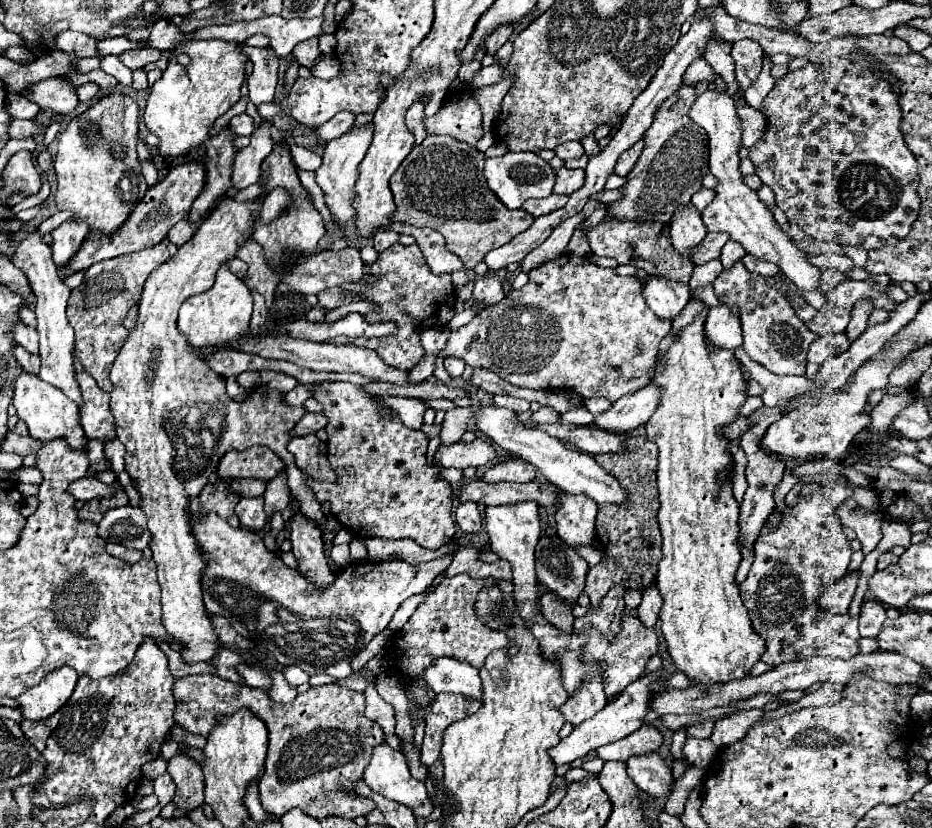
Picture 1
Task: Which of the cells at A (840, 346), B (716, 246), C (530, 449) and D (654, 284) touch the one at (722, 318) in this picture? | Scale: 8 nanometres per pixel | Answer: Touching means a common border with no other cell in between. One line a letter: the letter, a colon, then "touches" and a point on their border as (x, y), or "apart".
A: apart
B: apart
C: apart
D: apart

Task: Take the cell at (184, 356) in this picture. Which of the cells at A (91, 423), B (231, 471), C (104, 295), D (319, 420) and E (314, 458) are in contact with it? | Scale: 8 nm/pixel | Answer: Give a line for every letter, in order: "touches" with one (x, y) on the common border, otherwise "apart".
A: touches (113, 415)
B: touches (247, 448)
C: touches (114, 360)
D: touches (295, 425)
E: touches (292, 454)

